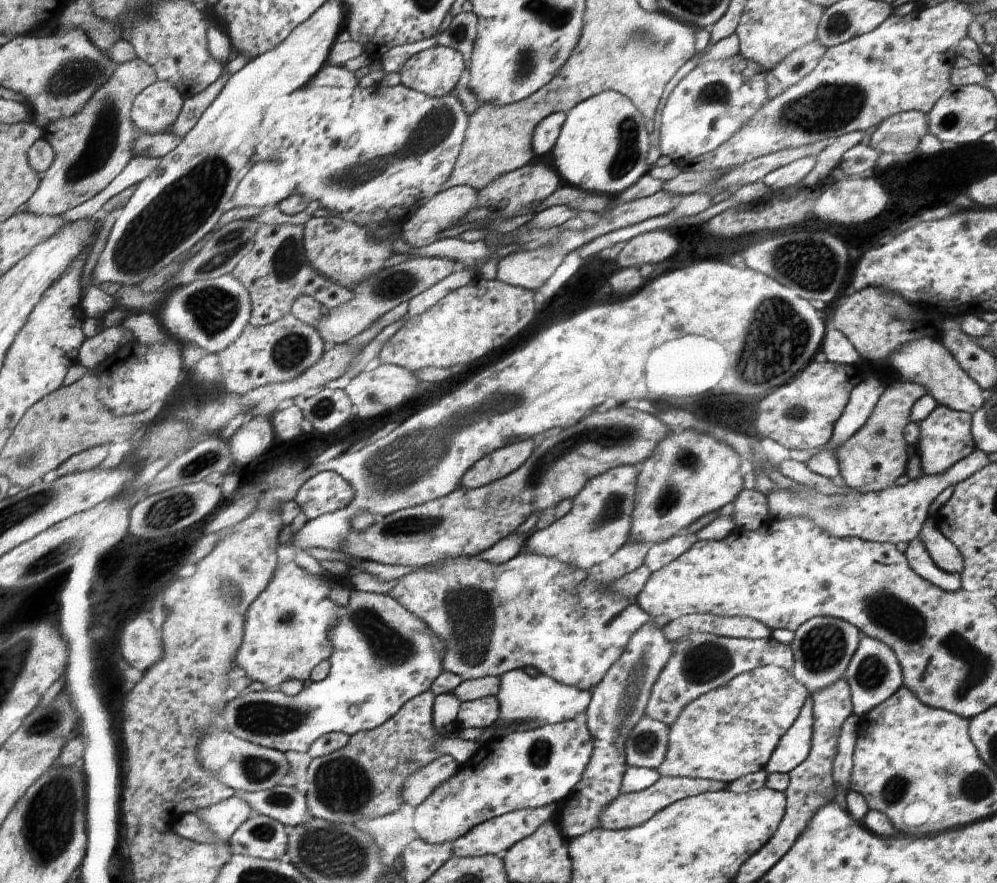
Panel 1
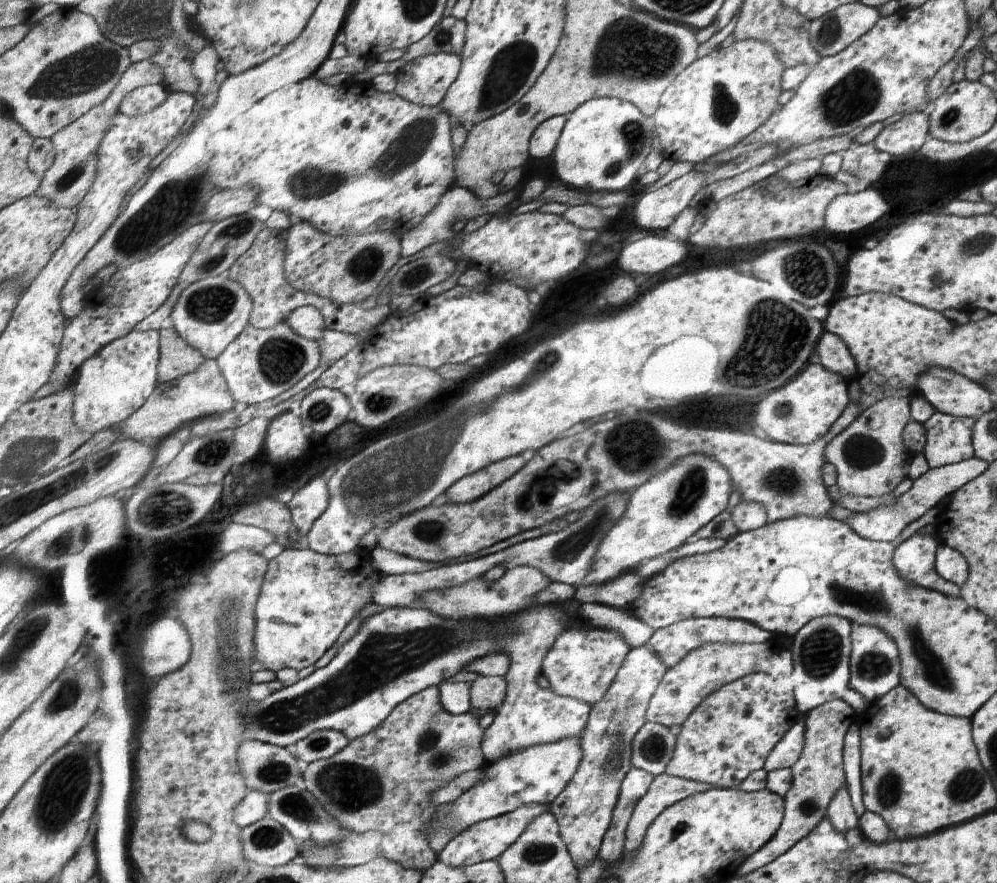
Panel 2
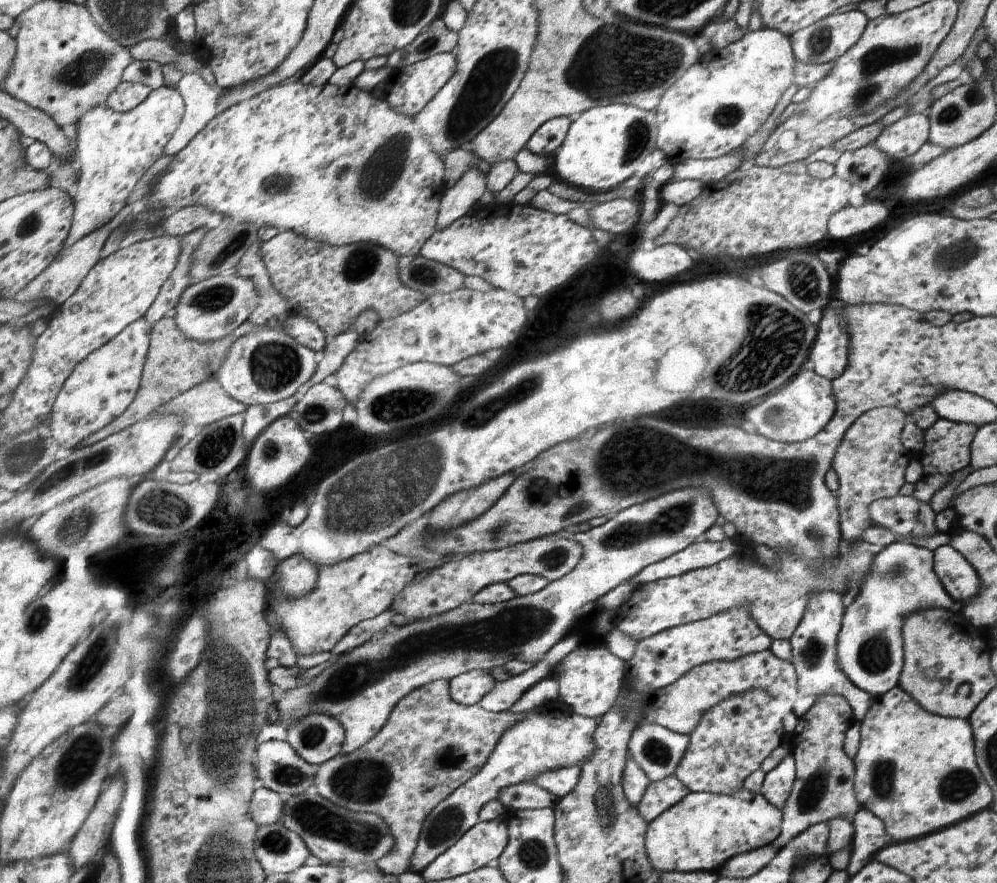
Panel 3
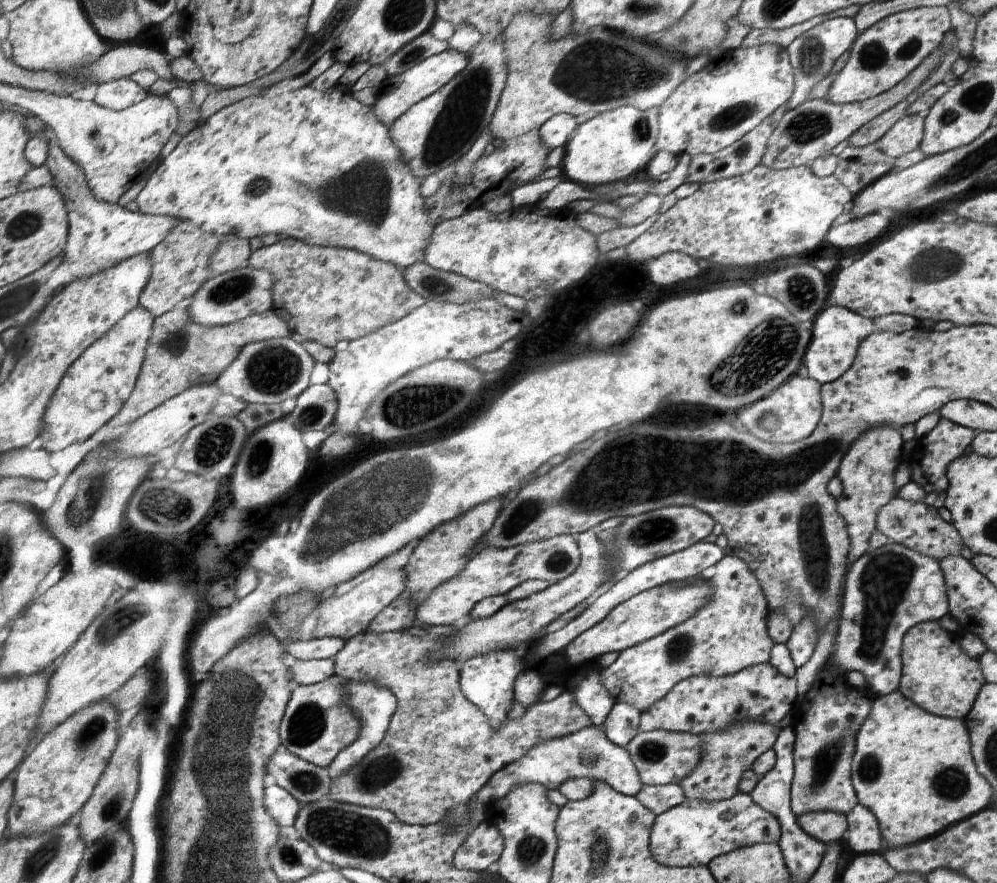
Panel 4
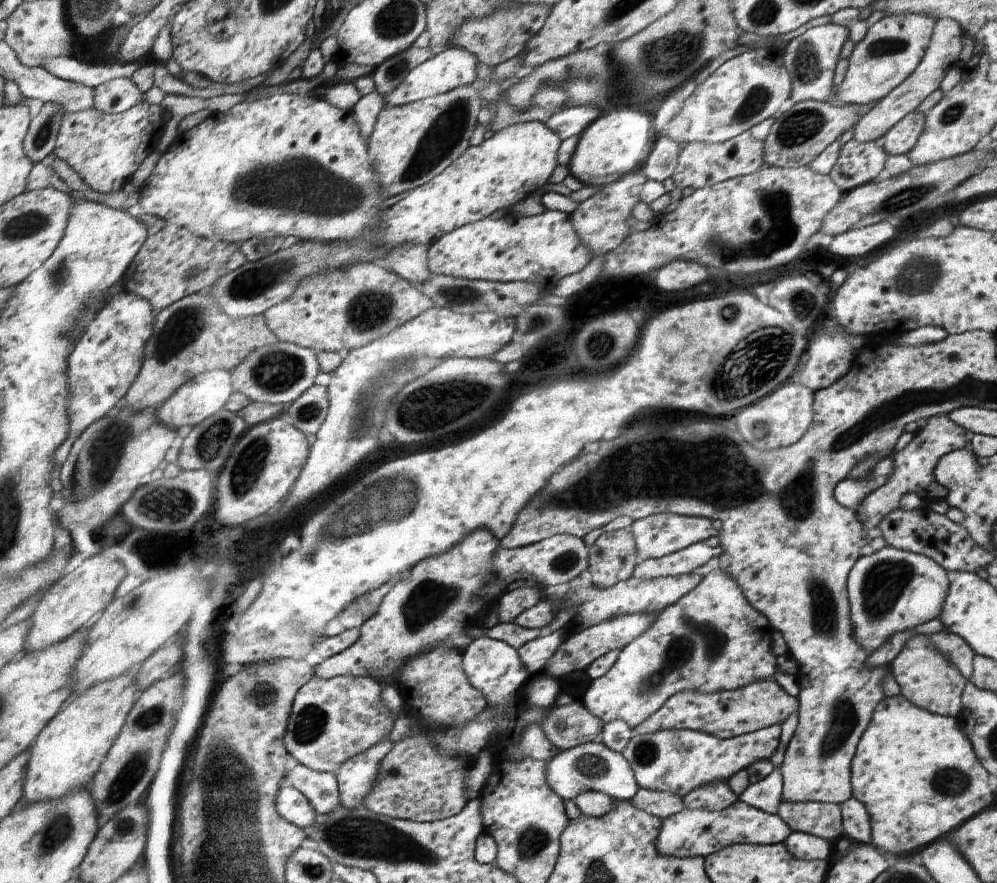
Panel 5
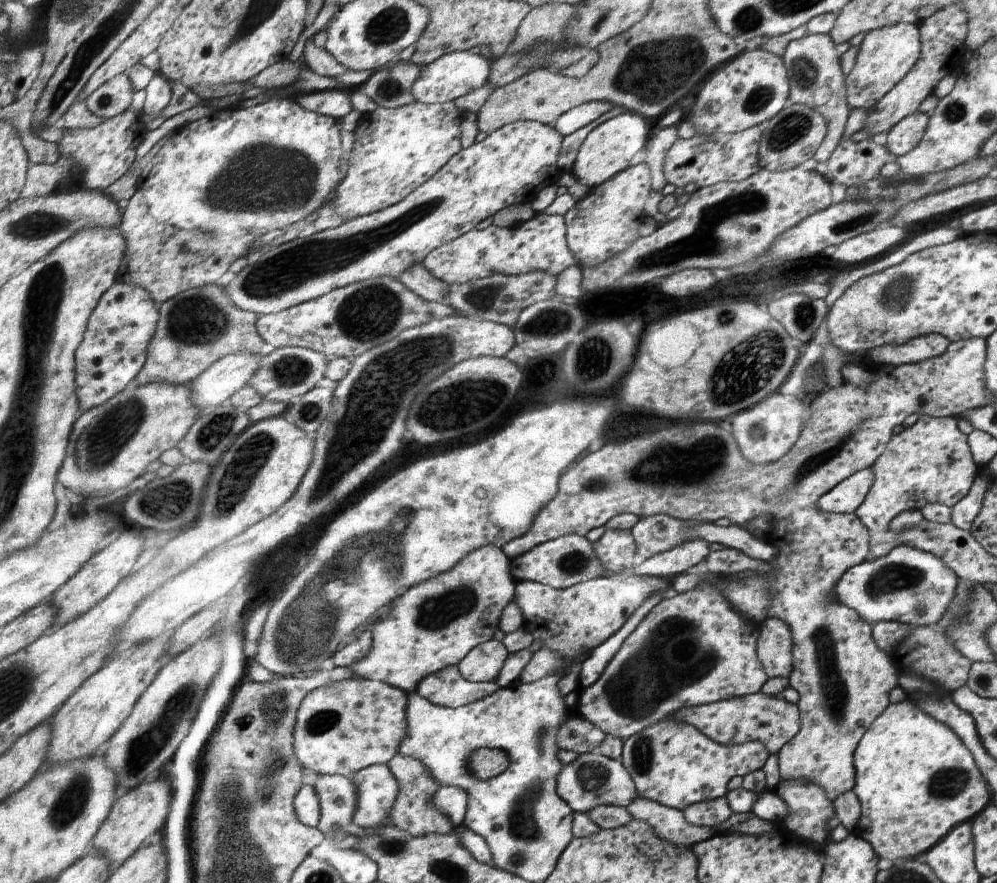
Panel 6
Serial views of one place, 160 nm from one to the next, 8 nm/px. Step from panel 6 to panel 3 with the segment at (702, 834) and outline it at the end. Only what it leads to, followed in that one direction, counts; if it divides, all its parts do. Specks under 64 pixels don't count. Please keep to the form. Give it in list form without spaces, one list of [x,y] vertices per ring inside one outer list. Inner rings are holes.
[[[670,775],[648,786],[637,809],[641,817],[649,823],[660,817],[665,810],[684,800],[689,793],[689,788],[680,779]]]

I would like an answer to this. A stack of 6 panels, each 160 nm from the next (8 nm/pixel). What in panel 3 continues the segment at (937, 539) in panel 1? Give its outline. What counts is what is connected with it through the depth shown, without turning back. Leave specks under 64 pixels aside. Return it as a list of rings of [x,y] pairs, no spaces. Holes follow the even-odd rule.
[[[943,545],[933,551],[933,567],[946,592],[962,606],[978,595],[977,572],[952,545]]]

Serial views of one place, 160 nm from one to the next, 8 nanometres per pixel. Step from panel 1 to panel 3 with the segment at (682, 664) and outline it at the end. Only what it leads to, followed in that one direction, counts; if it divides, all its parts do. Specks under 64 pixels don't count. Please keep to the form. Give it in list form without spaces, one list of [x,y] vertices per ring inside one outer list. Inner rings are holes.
[[[768,649],[735,661],[714,661],[695,666],[668,688],[644,696],[640,706],[640,720],[642,723],[657,724],[675,733],[689,735],[700,724],[702,715],[708,713],[714,705],[728,697],[762,689],[768,691],[773,696],[774,704],[782,708],[782,718],[786,718],[786,733],[792,736],[797,725],[797,716],[792,714],[792,701],[796,698],[799,685],[796,667],[792,662],[776,658]]]

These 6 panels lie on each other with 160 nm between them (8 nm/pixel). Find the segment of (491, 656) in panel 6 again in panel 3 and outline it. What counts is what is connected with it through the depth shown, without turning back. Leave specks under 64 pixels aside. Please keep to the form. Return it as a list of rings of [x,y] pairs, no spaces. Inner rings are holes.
[[[472,669],[449,681],[450,696],[462,705],[475,705],[496,683],[487,670]]]

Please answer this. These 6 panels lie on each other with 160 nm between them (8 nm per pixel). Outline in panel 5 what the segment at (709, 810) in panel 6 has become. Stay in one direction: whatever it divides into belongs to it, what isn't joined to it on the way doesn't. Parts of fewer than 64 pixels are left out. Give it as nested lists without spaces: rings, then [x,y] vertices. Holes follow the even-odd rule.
[[[720,781],[707,787],[698,787],[683,796],[684,805],[690,809],[721,811],[738,800],[726,781]]]

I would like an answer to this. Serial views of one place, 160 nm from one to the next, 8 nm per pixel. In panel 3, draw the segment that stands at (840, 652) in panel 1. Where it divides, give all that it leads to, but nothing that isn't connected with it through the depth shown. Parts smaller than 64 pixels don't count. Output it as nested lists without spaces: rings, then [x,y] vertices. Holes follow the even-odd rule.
[[[832,589],[821,593],[812,593],[805,608],[804,617],[801,618],[792,637],[791,662],[796,667],[797,679],[800,683],[797,688],[792,712],[797,716],[804,716],[812,705],[825,694],[840,695],[846,698],[853,708],[856,720],[861,721],[873,703],[873,697],[866,691],[854,686],[853,682],[842,672],[838,666],[837,640],[842,626],[845,606],[841,594]]]

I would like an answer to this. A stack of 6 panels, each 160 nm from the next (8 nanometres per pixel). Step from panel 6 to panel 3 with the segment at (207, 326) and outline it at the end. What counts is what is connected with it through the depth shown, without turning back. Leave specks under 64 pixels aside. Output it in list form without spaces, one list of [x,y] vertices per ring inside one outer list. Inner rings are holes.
[[[173,315],[162,317],[160,321],[156,321],[151,325],[151,341],[141,374],[141,383],[134,395],[134,400],[131,400],[128,408],[118,418],[86,437],[76,448],[100,442],[111,434],[128,429],[135,422],[156,414],[160,408],[179,394],[185,393],[201,382],[215,378],[218,369],[221,368],[226,357],[229,356],[229,350],[232,348],[233,342],[245,334],[258,332],[262,328],[268,327],[248,321],[238,329],[234,329],[229,336],[224,337],[222,340],[202,342],[186,338],[177,326]]]

